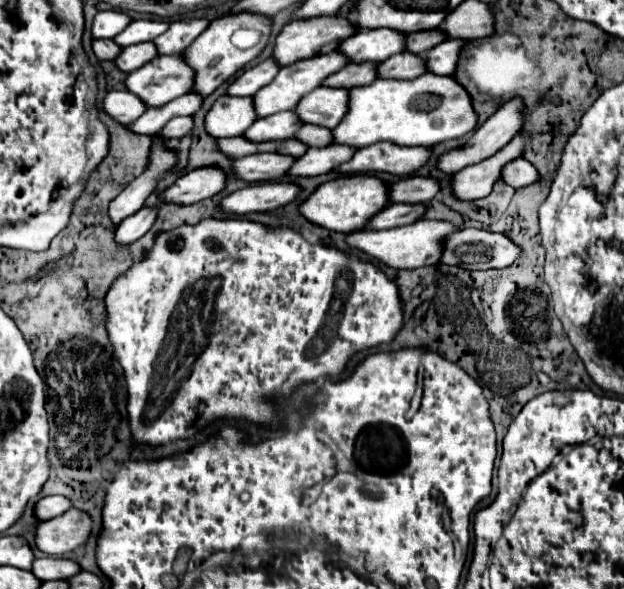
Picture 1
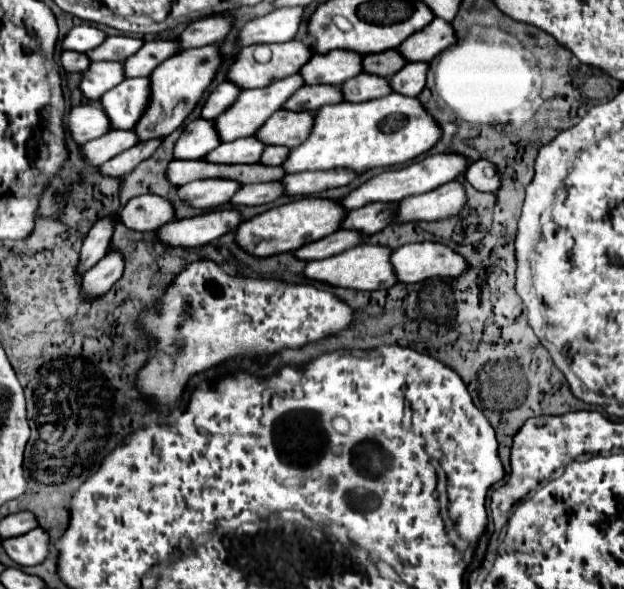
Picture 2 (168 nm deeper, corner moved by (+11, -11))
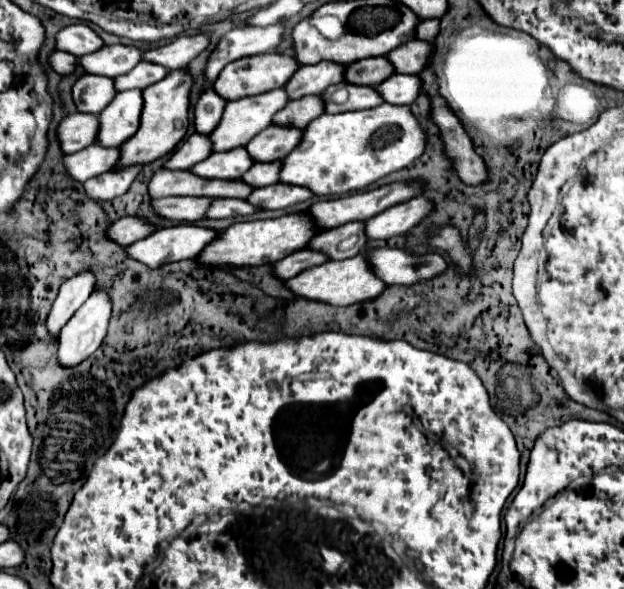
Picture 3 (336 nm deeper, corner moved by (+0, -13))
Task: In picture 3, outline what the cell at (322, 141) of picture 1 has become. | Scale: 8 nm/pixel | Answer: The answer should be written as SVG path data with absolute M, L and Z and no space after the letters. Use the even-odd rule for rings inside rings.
M280 160L276 162L256 162L248 174L244 174L244 182L252 182L252 186L270 186L280 178Z

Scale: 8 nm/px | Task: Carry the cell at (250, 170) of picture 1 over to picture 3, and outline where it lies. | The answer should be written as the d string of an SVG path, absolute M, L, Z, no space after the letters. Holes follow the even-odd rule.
M170 196L170 198L160 198L154 200L152 206L154 210L170 220L178 222L196 222L202 220L208 208L212 206L216 198L198 198L198 196Z

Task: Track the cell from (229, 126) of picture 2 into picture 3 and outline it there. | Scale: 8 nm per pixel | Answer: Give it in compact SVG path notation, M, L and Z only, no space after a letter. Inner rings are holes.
M284 88L272 90L272 92L264 92L258 96L248 96L248 98L240 98L234 102L228 102L224 116L220 120L220 124L212 130L210 140L214 144L214 152L224 152L224 150L232 150L238 146L246 146L258 132L262 132L264 128L268 128L272 124L272 118L278 110L282 110L288 104L288 94Z

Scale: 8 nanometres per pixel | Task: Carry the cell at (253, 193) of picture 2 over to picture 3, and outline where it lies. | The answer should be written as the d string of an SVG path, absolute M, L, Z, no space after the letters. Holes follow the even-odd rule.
M220 198L210 206L206 218L230 218L230 216L250 216L260 208L250 204L246 198Z

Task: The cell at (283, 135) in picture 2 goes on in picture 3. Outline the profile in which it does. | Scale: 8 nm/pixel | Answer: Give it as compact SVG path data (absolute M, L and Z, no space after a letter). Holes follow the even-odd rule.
M272 124L268 126L268 130L262 130L260 134L256 134L256 138L248 142L246 150L258 162L284 160L294 150L294 146L300 142L300 138L302 138L302 130L294 126Z

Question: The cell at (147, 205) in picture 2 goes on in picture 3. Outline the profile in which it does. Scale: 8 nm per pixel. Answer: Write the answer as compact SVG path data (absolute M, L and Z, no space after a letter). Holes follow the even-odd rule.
M124 216L108 228L108 238L112 238L114 242L120 242L122 246L128 246L140 238L146 238L152 232L156 232L156 226L152 222L148 222L148 218Z

